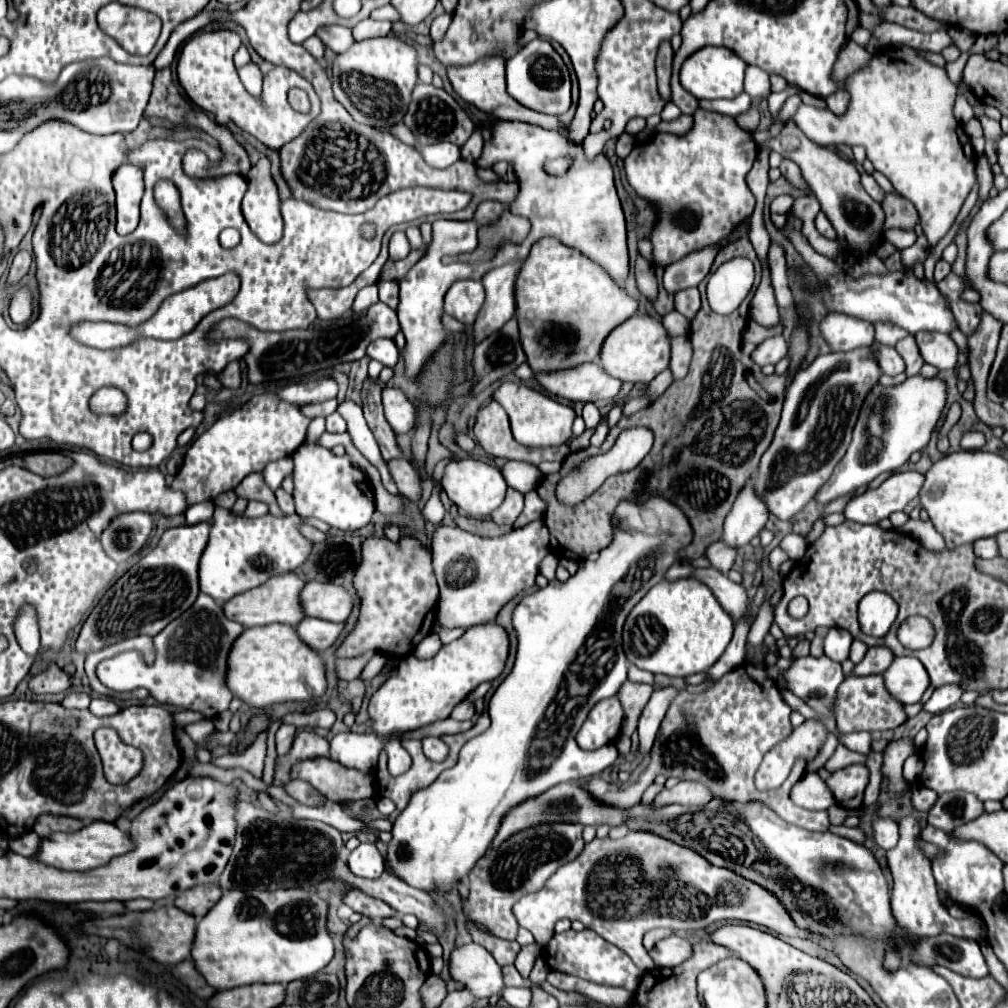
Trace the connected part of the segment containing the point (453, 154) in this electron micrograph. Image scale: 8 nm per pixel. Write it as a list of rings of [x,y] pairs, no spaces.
[[[449,142],[429,144],[429,146],[421,148],[421,154],[423,154],[425,162],[431,164],[433,168],[447,168],[459,160],[459,146],[449,144]]]

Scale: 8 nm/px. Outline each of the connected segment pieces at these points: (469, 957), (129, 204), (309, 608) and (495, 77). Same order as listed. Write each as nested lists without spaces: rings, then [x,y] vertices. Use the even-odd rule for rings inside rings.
[[[479,944],[457,946],[449,958],[449,974],[455,982],[461,982],[473,996],[489,998],[503,992],[503,974],[495,958]]]
[[[125,164],[113,176],[117,194],[117,232],[131,234],[139,224],[139,202],[143,196],[143,172],[137,166]]]
[[[313,580],[301,590],[301,606],[305,608],[305,616],[329,622],[345,622],[353,606],[353,596],[337,584]]]
[[[497,56],[493,58],[481,58],[479,62],[471,64],[471,66],[463,66],[463,68],[449,68],[449,80],[453,84],[453,90],[469,104],[475,104],[479,110],[501,118],[501,120],[523,120],[529,124],[537,124],[541,128],[549,128],[549,130],[561,130],[563,134],[569,130],[569,124],[565,124],[561,118],[557,116],[547,116],[541,112],[535,112],[531,108],[525,108],[523,104],[519,104],[517,100],[513,100],[507,90],[505,90],[505,62]]]

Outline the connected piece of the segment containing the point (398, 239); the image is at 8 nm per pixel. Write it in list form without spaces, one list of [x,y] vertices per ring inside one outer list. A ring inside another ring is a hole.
[[[395,232],[391,236],[391,242],[389,242],[389,258],[391,260],[401,260],[409,254],[409,242],[407,242],[407,236],[405,232]]]

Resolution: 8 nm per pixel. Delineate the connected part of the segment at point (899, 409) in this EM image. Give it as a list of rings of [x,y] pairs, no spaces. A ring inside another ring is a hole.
[[[917,374],[897,386],[875,384],[873,392],[869,392],[865,404],[861,406],[851,446],[837,464],[833,476],[817,492],[817,502],[831,502],[851,490],[861,488],[863,484],[875,480],[887,470],[901,468],[913,452],[923,450],[929,444],[929,438],[945,408],[945,402],[947,384],[941,378],[925,378]]]

